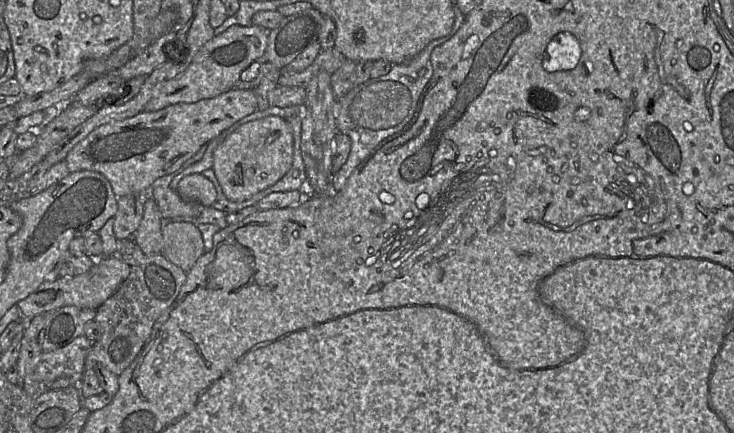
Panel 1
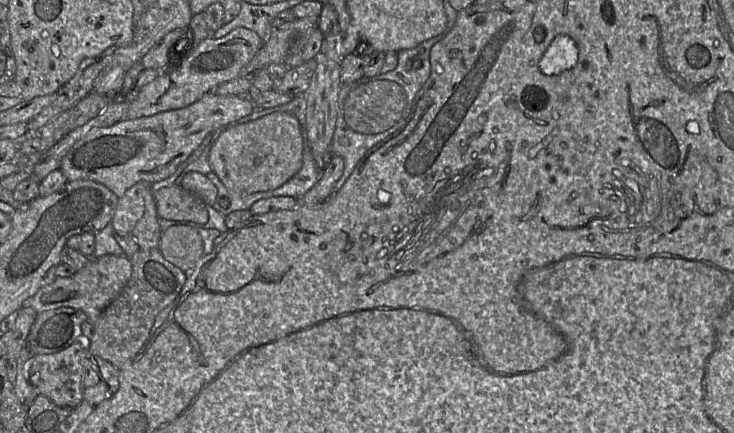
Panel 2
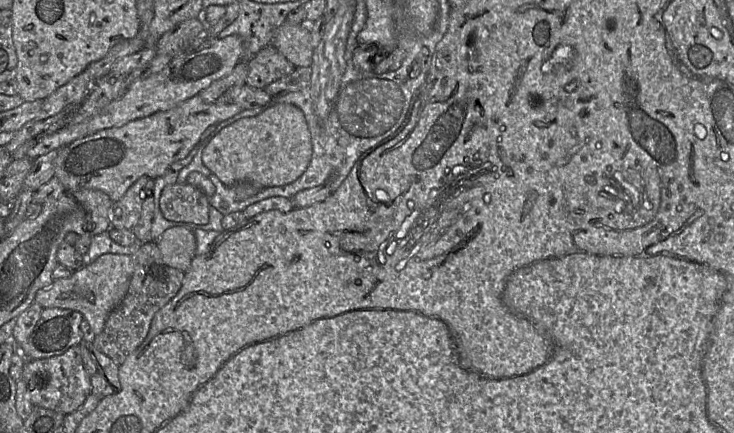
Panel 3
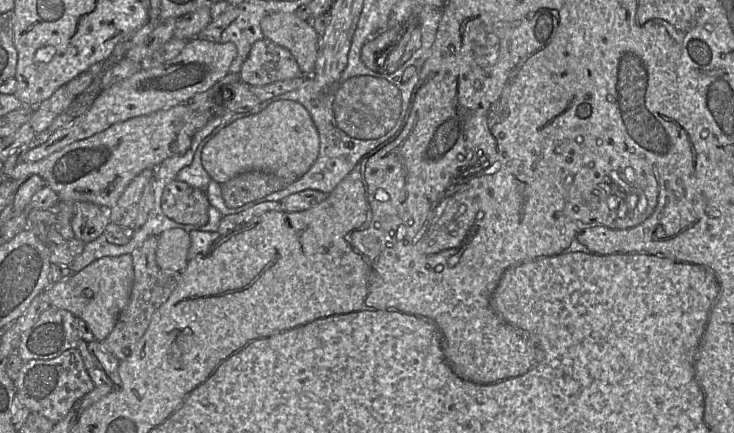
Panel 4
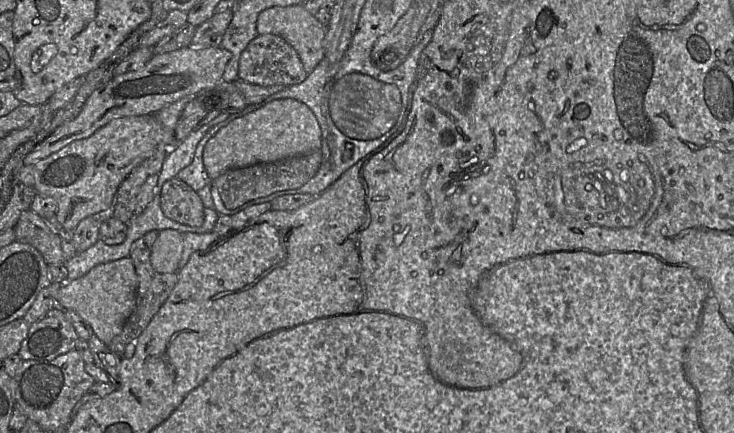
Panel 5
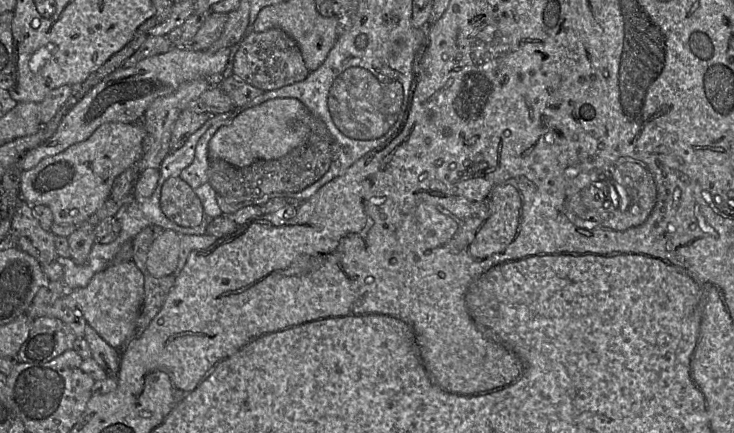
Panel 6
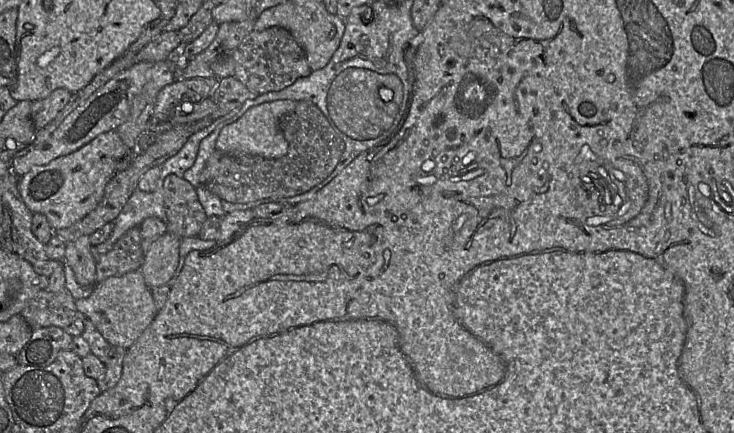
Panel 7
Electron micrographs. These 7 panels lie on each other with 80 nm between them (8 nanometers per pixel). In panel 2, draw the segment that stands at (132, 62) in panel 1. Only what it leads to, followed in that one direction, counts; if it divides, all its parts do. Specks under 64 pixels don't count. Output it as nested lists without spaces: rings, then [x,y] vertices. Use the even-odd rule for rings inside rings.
[[[178,28],[166,34],[140,60],[144,69],[165,70],[176,54],[184,52],[191,42],[185,39],[187,28]]]

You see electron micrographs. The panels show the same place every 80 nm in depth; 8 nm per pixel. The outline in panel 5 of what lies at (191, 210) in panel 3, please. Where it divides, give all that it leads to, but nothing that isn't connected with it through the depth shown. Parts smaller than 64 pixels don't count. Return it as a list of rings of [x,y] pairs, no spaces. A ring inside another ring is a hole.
[[[177,177],[163,184],[161,210],[172,221],[188,226],[201,226],[205,219],[204,208],[198,193]]]

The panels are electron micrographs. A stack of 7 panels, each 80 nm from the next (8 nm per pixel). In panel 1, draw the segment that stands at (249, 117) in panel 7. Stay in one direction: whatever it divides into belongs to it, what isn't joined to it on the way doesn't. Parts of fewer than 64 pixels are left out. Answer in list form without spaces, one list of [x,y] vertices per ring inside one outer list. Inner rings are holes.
[[[268,116],[241,125],[214,151],[213,170],[225,196],[242,202],[279,181],[293,162],[293,133],[287,121]]]

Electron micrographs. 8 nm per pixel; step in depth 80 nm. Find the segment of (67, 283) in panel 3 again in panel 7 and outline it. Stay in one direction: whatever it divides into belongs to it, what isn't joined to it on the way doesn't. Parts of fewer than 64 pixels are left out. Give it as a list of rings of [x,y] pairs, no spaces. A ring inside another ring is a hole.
[[[140,270],[113,276],[93,285],[92,293],[75,300],[77,309],[88,318],[111,347],[128,349],[154,319],[157,308],[151,289]]]

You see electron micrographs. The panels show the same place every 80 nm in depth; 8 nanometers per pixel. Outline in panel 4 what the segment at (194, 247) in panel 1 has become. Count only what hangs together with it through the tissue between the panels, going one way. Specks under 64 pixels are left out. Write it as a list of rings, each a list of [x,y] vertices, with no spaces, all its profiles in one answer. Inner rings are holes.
[[[170,228],[158,237],[156,261],[160,268],[182,271],[188,264],[191,245],[189,232],[181,228]]]

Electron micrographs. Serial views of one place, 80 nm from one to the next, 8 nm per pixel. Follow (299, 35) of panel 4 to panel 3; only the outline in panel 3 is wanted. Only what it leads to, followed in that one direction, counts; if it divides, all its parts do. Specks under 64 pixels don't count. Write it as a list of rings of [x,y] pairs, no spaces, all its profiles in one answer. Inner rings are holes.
[[[283,23],[275,32],[273,45],[295,67],[311,67],[313,48],[311,47],[311,33],[309,23],[290,25]]]

